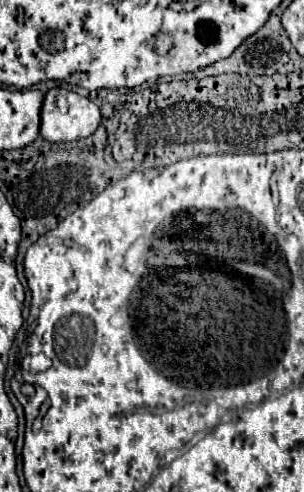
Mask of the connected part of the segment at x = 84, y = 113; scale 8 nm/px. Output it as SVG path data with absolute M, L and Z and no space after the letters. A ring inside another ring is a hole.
M53 88L45 94L41 112L41 138L49 142L71 142L91 136L101 124L101 110L95 102L69 90ZM63 94L69 102L67 114L57 108L57 96Z

